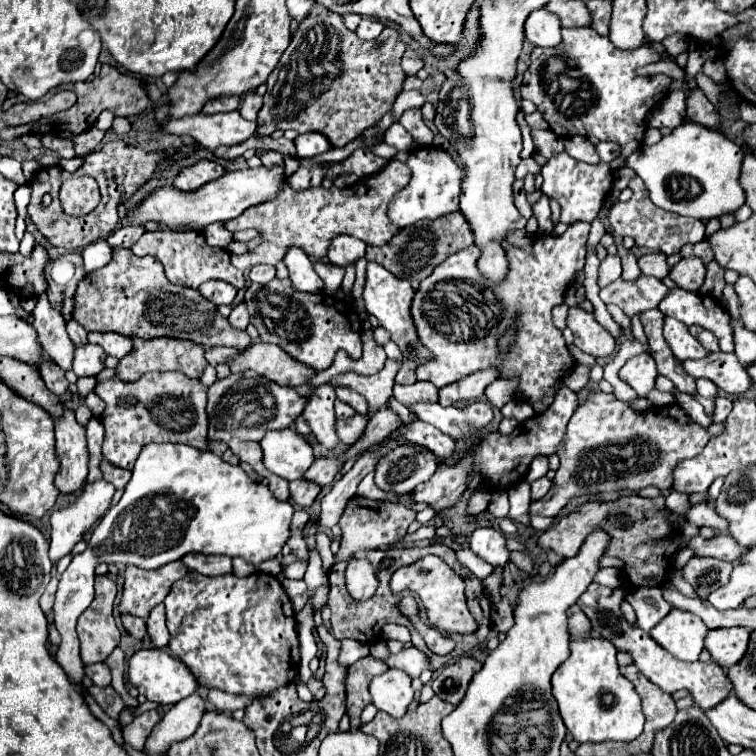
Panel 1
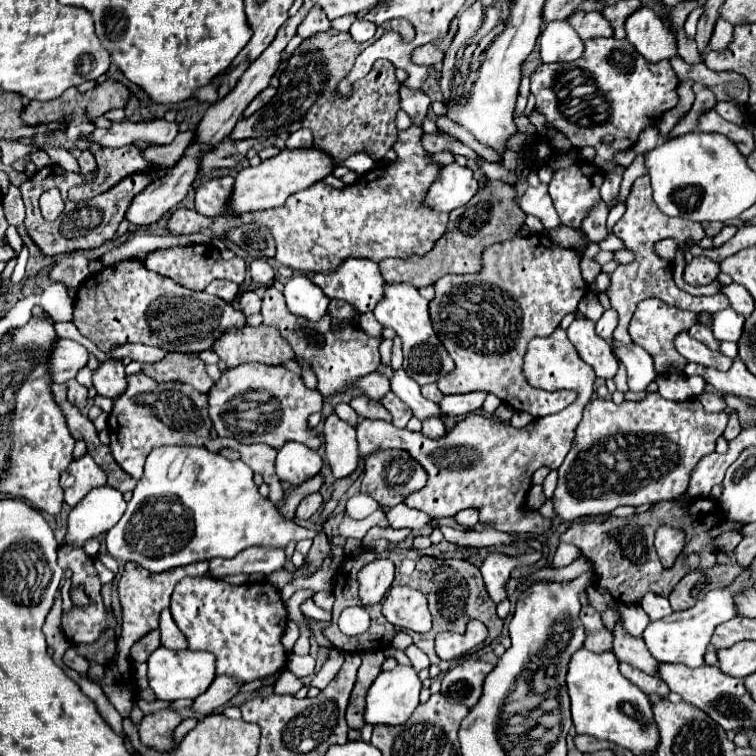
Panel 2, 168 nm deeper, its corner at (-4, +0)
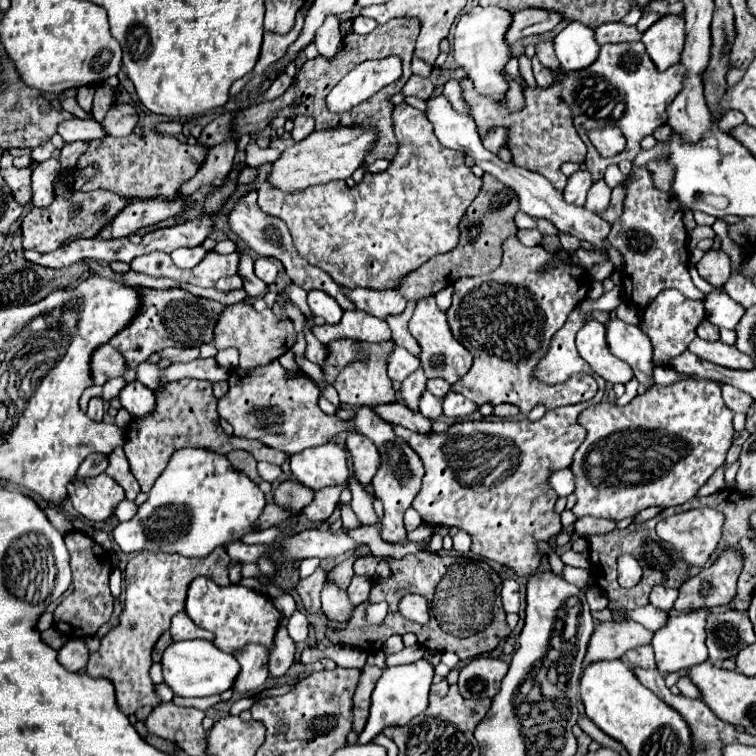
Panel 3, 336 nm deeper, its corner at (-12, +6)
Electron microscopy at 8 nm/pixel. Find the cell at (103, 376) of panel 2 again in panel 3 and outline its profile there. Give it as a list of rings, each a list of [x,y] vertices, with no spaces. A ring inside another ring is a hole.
[[[140,381],[128,383],[126,389],[122,389],[122,393],[120,393],[120,403],[136,419],[150,415],[150,411],[156,407],[154,399],[156,399],[156,395],[152,391],[148,391],[148,387],[144,387]]]

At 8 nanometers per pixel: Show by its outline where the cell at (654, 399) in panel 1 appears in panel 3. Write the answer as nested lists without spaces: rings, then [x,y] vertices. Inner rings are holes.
[[[616,164],[609,165],[604,180],[613,189],[617,185],[626,187],[626,199],[622,215],[616,223],[612,223],[612,231],[608,233],[608,245],[614,247],[624,257],[624,295],[636,307],[646,307],[656,295],[664,289],[678,289],[690,299],[704,299],[706,295],[698,291],[688,273],[688,231],[682,223],[682,207],[680,203],[654,187],[652,175],[648,169],[638,167],[632,169],[630,175],[623,175]],[[622,178],[622,179],[621,179]],[[620,182],[620,183],[619,183]],[[684,241],[684,255],[682,255]]]

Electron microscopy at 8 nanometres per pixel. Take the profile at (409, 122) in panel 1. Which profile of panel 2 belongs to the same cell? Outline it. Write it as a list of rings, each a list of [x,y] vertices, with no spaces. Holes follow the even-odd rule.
[[[404,87],[400,89],[400,107],[410,115],[414,125],[422,125],[430,107],[430,99],[422,91],[412,91]]]

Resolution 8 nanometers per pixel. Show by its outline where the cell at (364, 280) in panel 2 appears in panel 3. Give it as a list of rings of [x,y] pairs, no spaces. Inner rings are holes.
[[[342,289],[344,295],[364,313],[374,315],[378,319],[386,319],[388,315],[400,315],[406,307],[406,299],[398,289],[374,291],[374,289]]]

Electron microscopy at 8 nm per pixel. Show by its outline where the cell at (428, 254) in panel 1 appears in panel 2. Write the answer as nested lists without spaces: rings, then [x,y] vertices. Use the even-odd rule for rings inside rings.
[[[488,181],[478,193],[462,207],[450,211],[450,221],[446,233],[436,241],[430,253],[408,259],[384,259],[378,263],[384,281],[408,281],[418,289],[424,285],[436,283],[446,273],[476,273],[480,269],[480,253],[492,243],[500,243],[518,233],[522,223],[526,221],[526,213],[520,209],[516,201],[516,189],[504,181]],[[478,207],[478,209],[476,209]],[[506,213],[506,225],[504,225]]]

